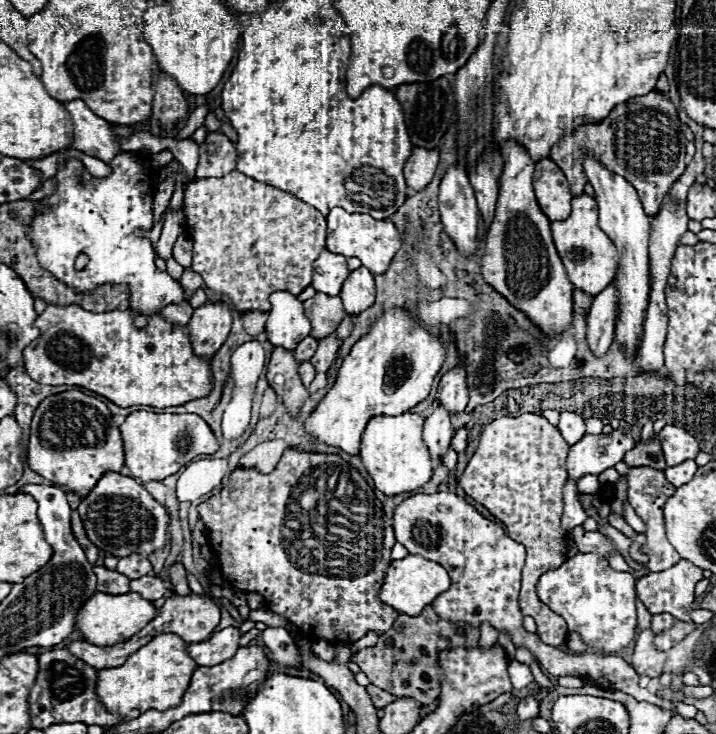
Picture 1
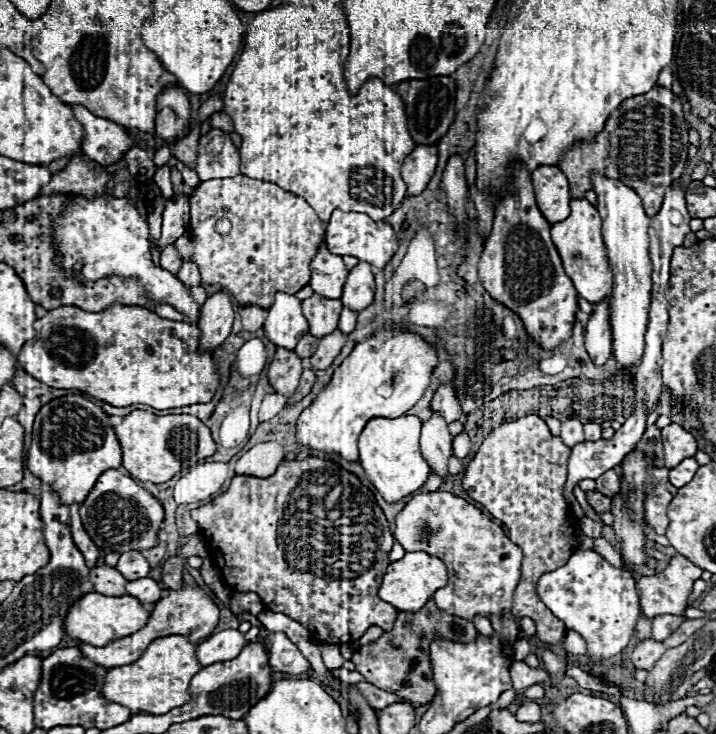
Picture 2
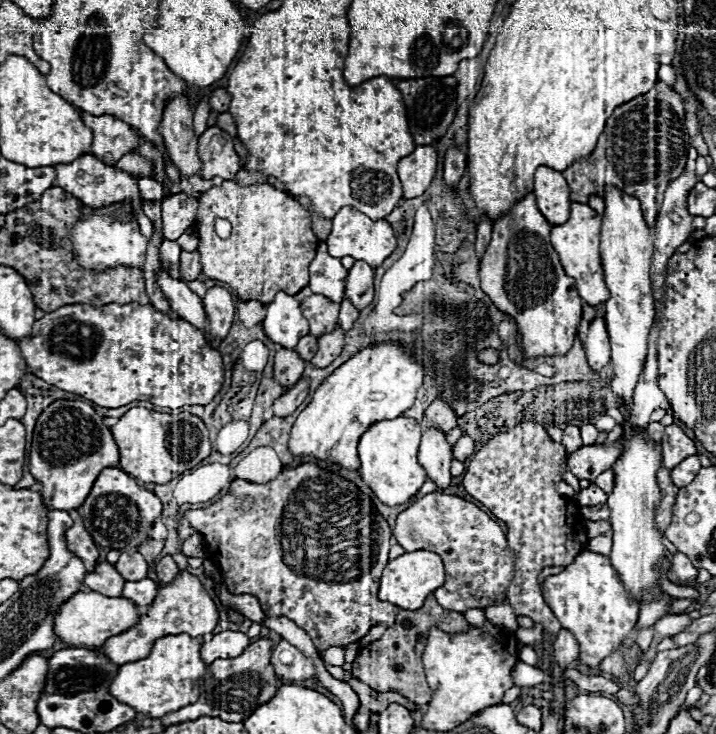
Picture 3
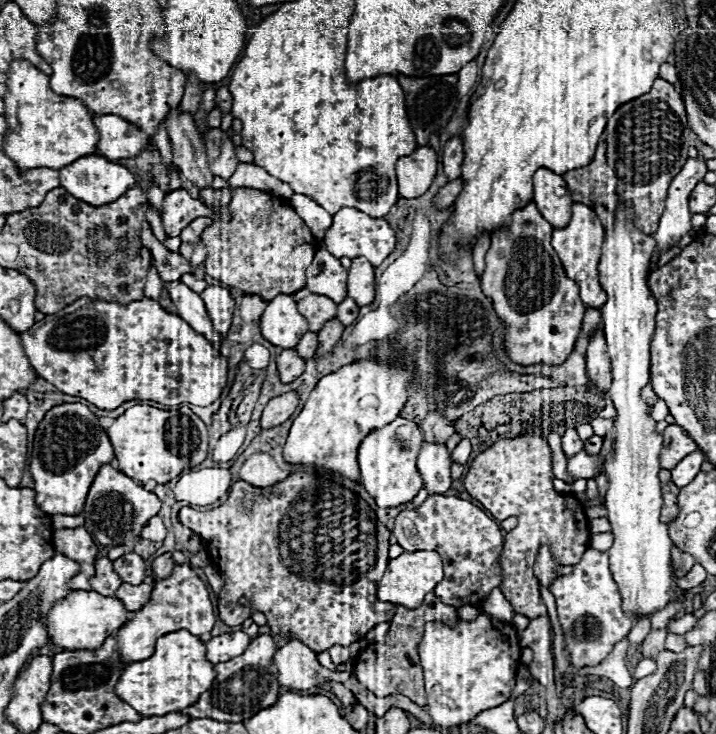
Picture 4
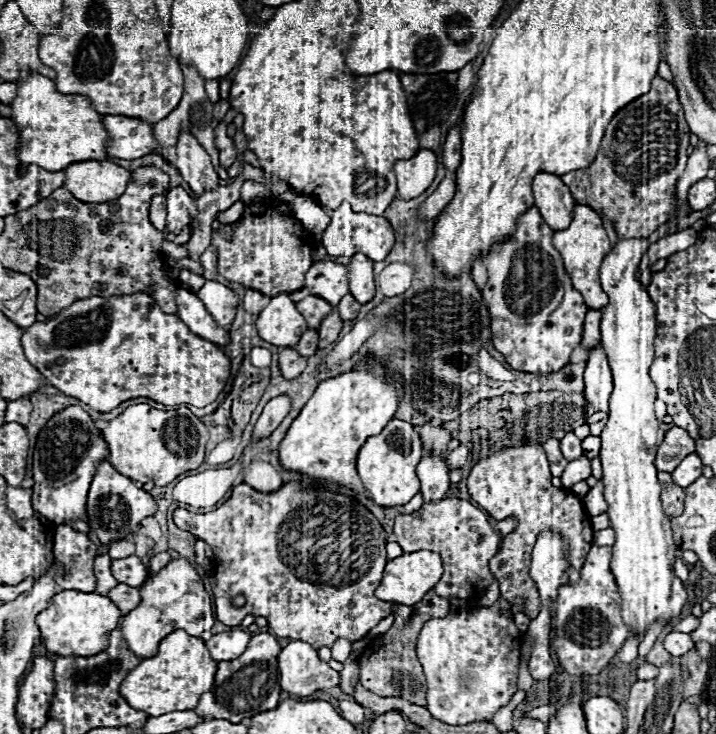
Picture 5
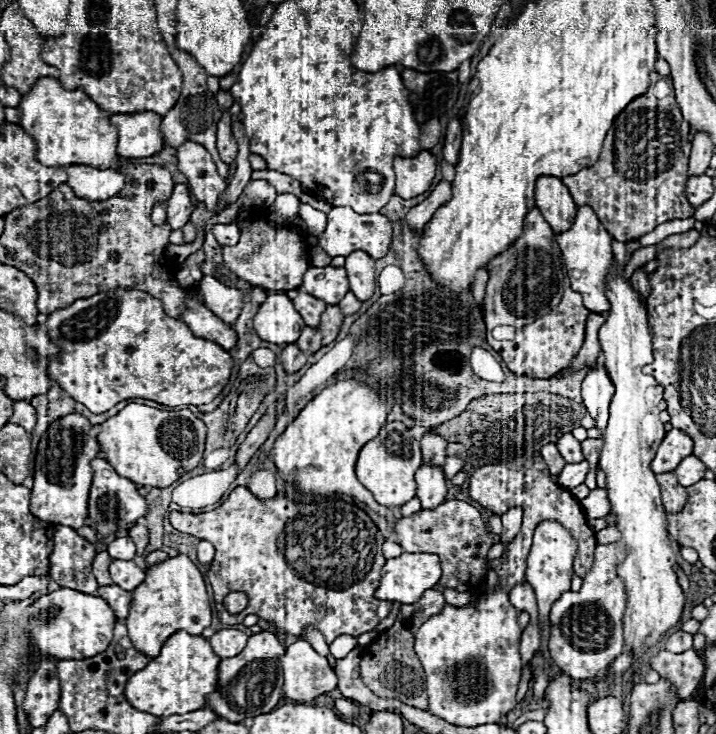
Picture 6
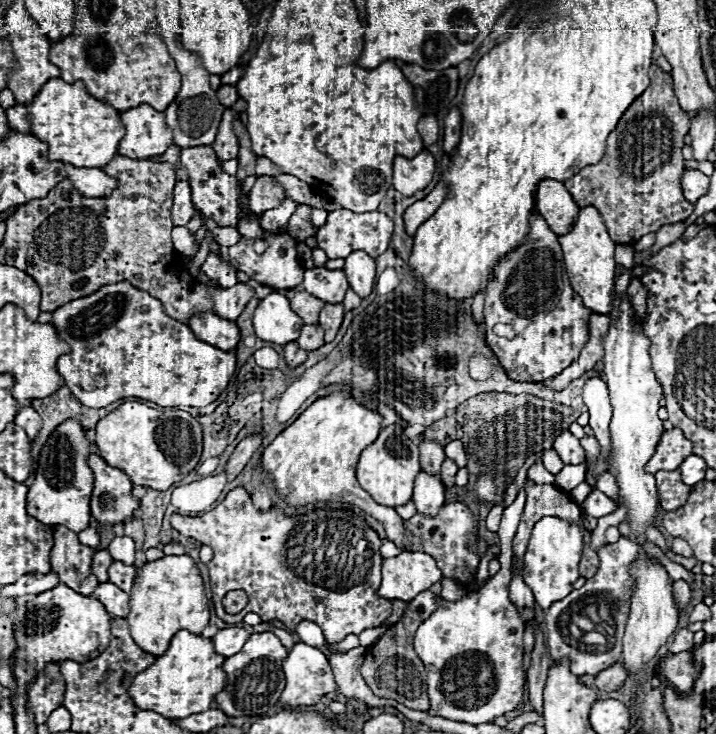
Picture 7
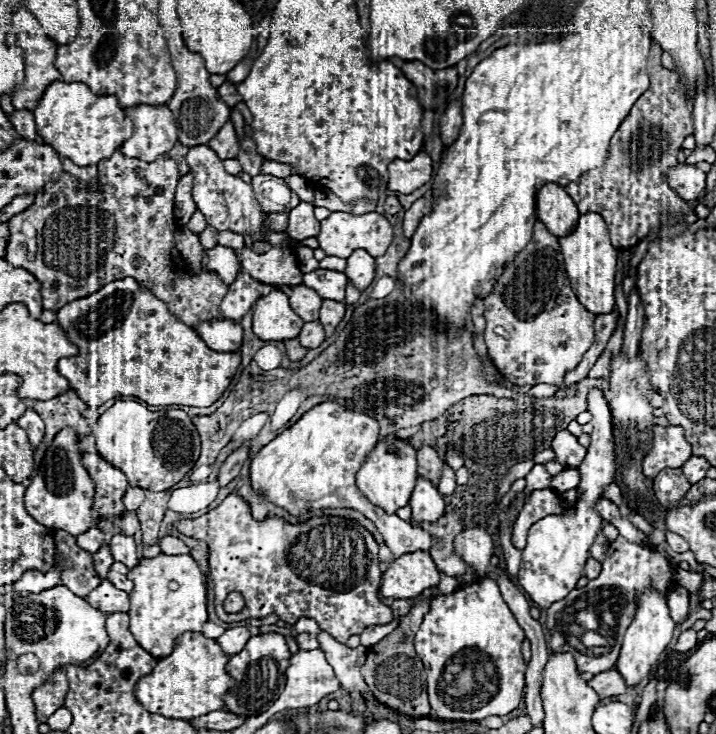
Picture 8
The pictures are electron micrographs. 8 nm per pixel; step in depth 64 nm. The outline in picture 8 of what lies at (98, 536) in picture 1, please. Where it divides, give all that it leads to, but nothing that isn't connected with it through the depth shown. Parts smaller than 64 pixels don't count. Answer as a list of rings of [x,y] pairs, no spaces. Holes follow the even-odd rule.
[[[92,452],[82,454],[82,464],[96,484],[94,512],[100,518],[122,516],[122,512],[126,510],[122,504],[122,496],[128,488],[126,476],[114,466],[110,466],[106,460],[102,460],[98,454],[92,454]]]

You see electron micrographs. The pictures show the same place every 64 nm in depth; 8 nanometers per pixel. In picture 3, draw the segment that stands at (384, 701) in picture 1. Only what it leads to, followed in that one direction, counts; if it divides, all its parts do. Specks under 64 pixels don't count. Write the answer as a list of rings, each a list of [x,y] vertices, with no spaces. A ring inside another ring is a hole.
[[[356,678],[348,680],[348,684],[350,684],[350,686],[352,686],[352,690],[358,694],[358,698],[360,698],[360,706],[362,706],[362,708],[366,708],[366,710],[370,710],[370,712],[380,714],[382,710],[386,710],[386,706],[390,706],[390,704],[394,704],[394,702],[398,702],[398,704],[406,706],[408,710],[418,710],[418,706],[416,706],[414,702],[410,702],[408,698],[404,698],[402,694],[396,694],[396,692],[378,694],[376,690],[372,690],[372,688],[364,686],[364,684],[362,684],[360,680],[356,680]]]

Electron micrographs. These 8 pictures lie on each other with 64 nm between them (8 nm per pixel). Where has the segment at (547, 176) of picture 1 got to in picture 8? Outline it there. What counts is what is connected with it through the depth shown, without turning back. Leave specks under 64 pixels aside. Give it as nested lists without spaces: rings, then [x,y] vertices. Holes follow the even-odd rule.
[[[552,182],[540,188],[536,198],[536,214],[538,220],[544,222],[546,228],[558,238],[570,234],[580,218],[576,204],[566,194],[566,190]]]

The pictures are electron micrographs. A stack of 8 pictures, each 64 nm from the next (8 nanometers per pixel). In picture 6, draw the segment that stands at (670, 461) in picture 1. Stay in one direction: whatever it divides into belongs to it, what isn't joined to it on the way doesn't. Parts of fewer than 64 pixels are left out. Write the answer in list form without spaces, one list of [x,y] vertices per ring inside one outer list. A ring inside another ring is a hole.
[[[672,428],[670,432],[666,432],[662,446],[656,452],[656,458],[652,460],[650,468],[654,470],[654,474],[662,474],[662,472],[674,472],[678,468],[678,462],[682,462],[682,458],[686,458],[686,454],[692,454],[692,440],[682,432]]]

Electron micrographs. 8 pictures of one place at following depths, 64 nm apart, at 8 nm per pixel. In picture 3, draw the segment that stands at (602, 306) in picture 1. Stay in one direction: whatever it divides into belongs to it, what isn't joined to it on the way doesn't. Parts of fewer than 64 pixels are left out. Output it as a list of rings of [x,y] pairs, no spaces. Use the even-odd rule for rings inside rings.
[[[602,310],[596,316],[596,320],[590,324],[584,350],[588,356],[588,364],[594,372],[602,372],[610,364],[610,342],[608,342],[608,332],[606,332],[606,324],[602,318]]]

